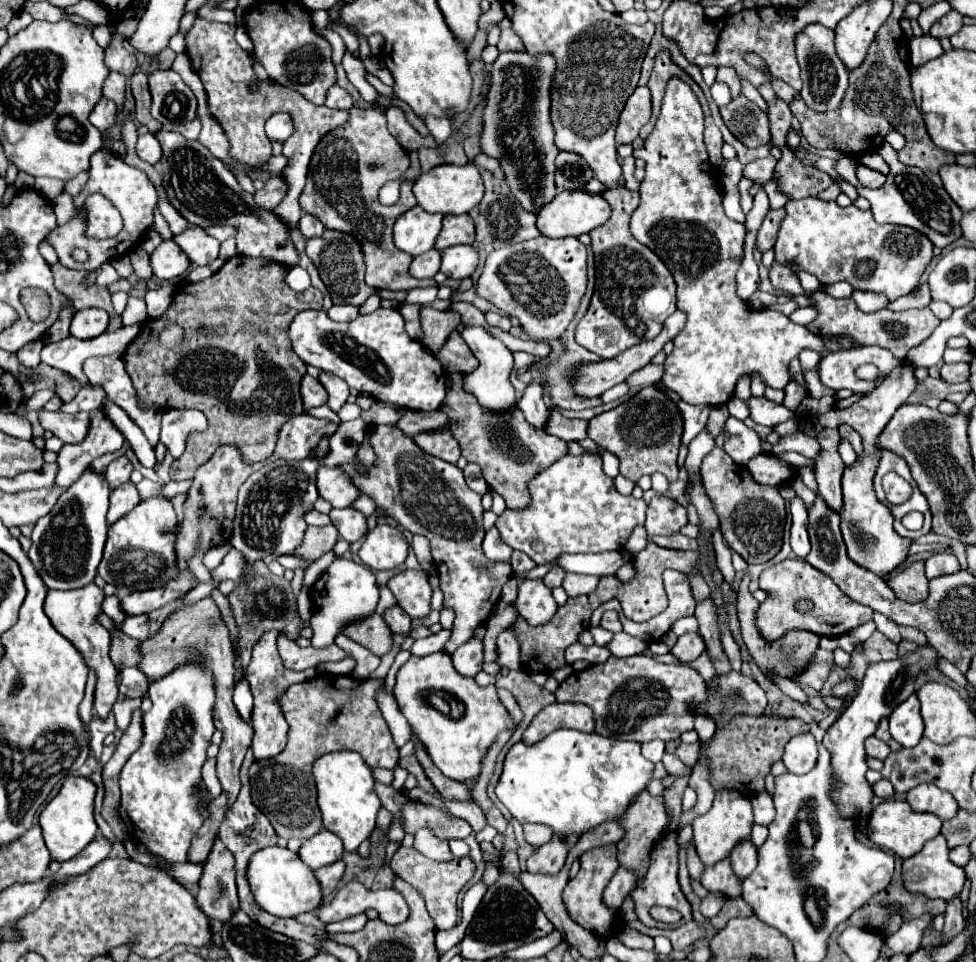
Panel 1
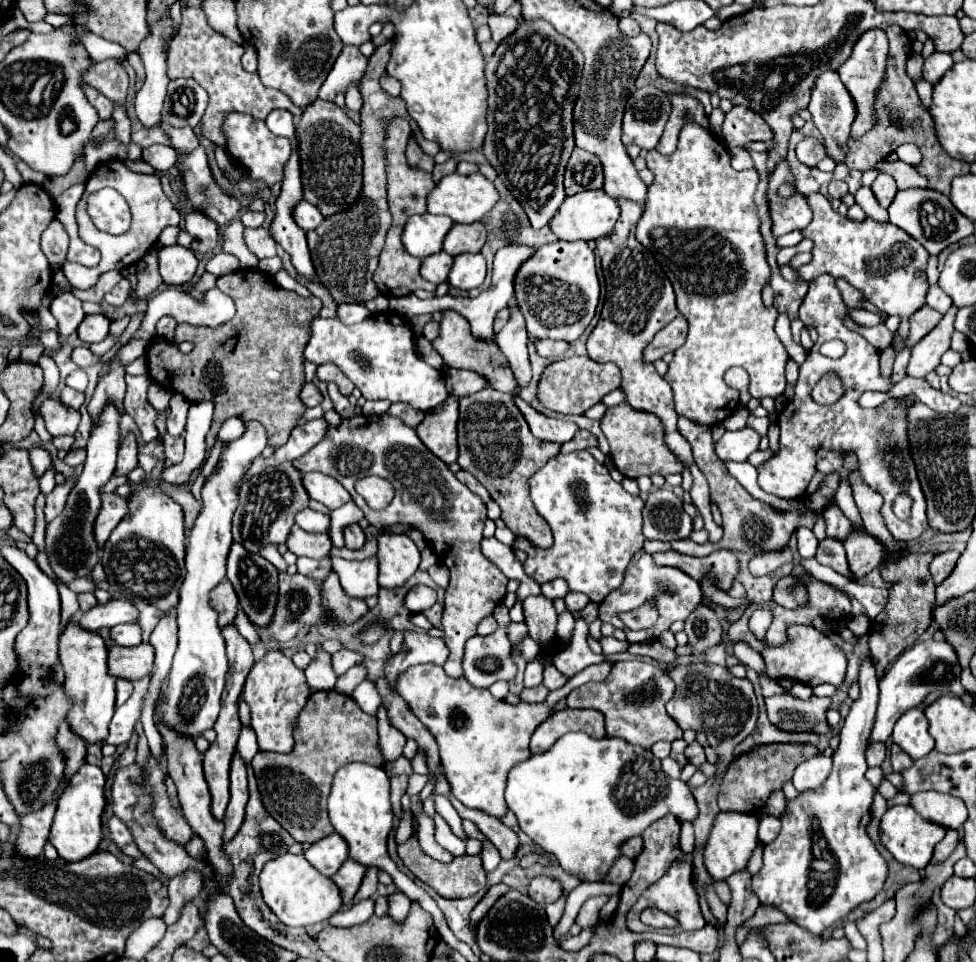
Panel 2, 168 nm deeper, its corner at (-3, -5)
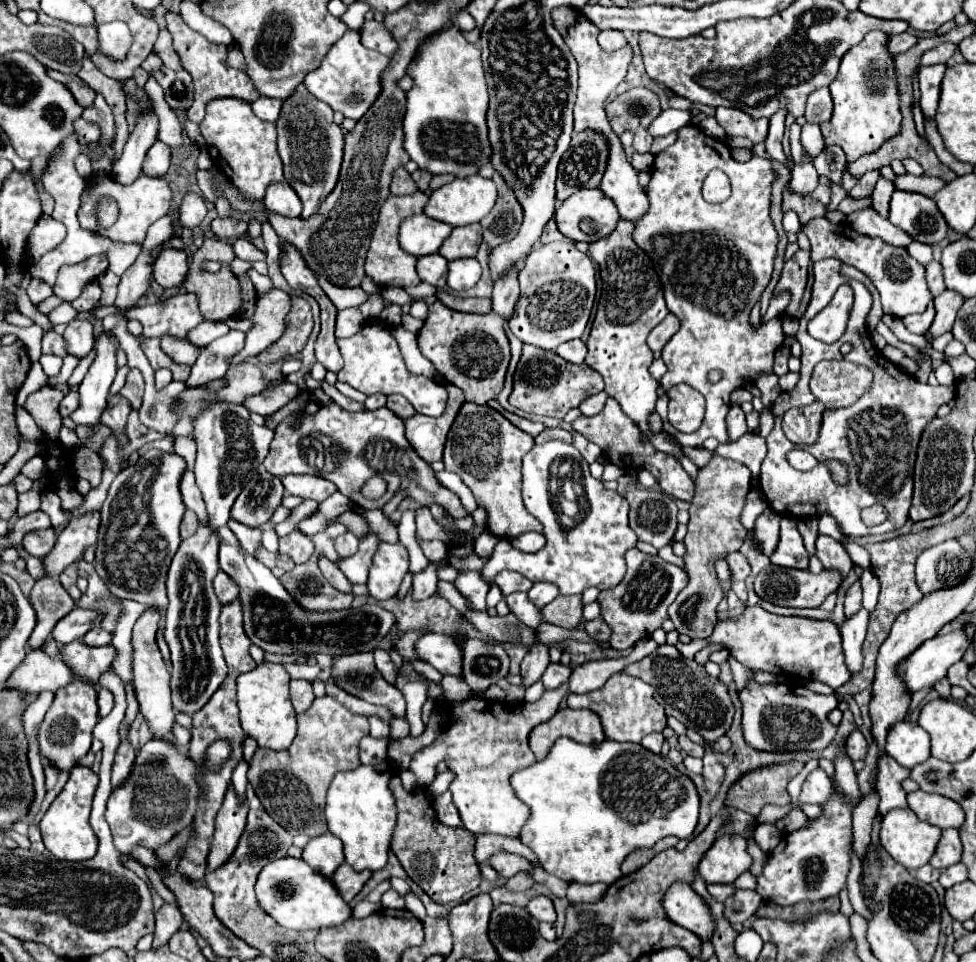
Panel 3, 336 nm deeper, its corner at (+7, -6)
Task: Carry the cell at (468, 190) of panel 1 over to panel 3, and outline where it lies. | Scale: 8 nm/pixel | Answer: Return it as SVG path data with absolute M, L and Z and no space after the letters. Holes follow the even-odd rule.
M482 176L456 178L434 190L424 210L426 216L440 222L480 222L496 204L496 184Z

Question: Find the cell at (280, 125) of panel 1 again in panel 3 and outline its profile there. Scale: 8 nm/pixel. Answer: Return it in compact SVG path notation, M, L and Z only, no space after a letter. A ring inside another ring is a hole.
M260 96L258 100L252 102L252 110L258 118L266 120L266 122L276 122L278 114L280 114L280 106L282 102L276 98L268 98L268 96Z

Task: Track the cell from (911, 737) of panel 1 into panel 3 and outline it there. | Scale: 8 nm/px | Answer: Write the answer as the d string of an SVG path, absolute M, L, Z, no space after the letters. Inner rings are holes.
M898 722L888 734L888 754L900 764L912 770L914 766L930 758L928 732L912 722Z

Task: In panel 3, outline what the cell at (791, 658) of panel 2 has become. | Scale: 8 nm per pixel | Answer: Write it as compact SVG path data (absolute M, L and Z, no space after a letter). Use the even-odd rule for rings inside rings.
M746 606L744 614L720 620L708 640L692 640L688 644L678 642L676 648L686 658L694 658L698 650L710 644L724 646L738 662L746 664L750 670L780 670L786 674L796 674L804 680L820 680L834 690L850 678L848 666L844 662L840 630L832 620L778 616L766 612L760 606Z

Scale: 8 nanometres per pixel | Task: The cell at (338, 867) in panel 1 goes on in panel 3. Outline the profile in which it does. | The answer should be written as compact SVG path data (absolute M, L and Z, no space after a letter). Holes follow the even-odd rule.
M344 862L344 864L334 872L332 882L334 882L334 886L340 890L342 898L344 898L346 902L350 902L350 900L362 890L362 886L370 880L370 876L372 876L370 870L366 870L366 872L356 872L350 864Z

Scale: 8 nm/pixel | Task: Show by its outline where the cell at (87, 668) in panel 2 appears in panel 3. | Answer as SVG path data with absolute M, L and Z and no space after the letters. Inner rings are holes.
M72 682L66 688L60 688L54 696L54 704L46 712L40 728L38 728L38 748L40 754L60 772L70 772L82 756L90 750L92 744L92 728L98 722L96 710L96 688L86 682Z

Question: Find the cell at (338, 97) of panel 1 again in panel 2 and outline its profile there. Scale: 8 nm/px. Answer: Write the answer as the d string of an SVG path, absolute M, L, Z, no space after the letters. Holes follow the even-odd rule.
M353 45L343 48L322 85L322 91L318 93L318 97L324 101L334 102L339 93L346 93L352 81L360 81L366 71L368 59L360 53L359 48Z

